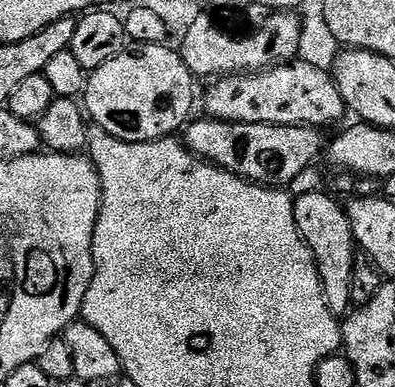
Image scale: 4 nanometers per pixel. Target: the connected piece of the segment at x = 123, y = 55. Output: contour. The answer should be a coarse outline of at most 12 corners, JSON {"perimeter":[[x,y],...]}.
{"perimeter":[[142,42],[88,75],[84,109],[153,142],[191,118],[195,75]]}

